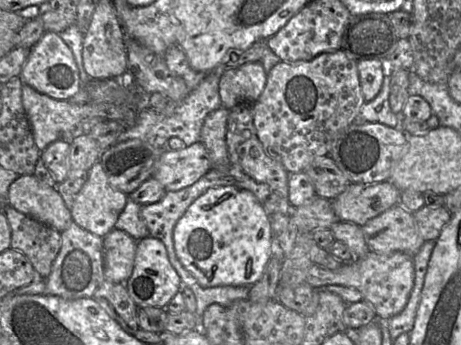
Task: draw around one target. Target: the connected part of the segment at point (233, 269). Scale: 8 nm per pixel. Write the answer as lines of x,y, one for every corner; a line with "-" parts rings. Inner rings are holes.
213,187
200,195
175,225
174,247
182,265
203,287
251,287
261,279
275,253
271,217
251,191

